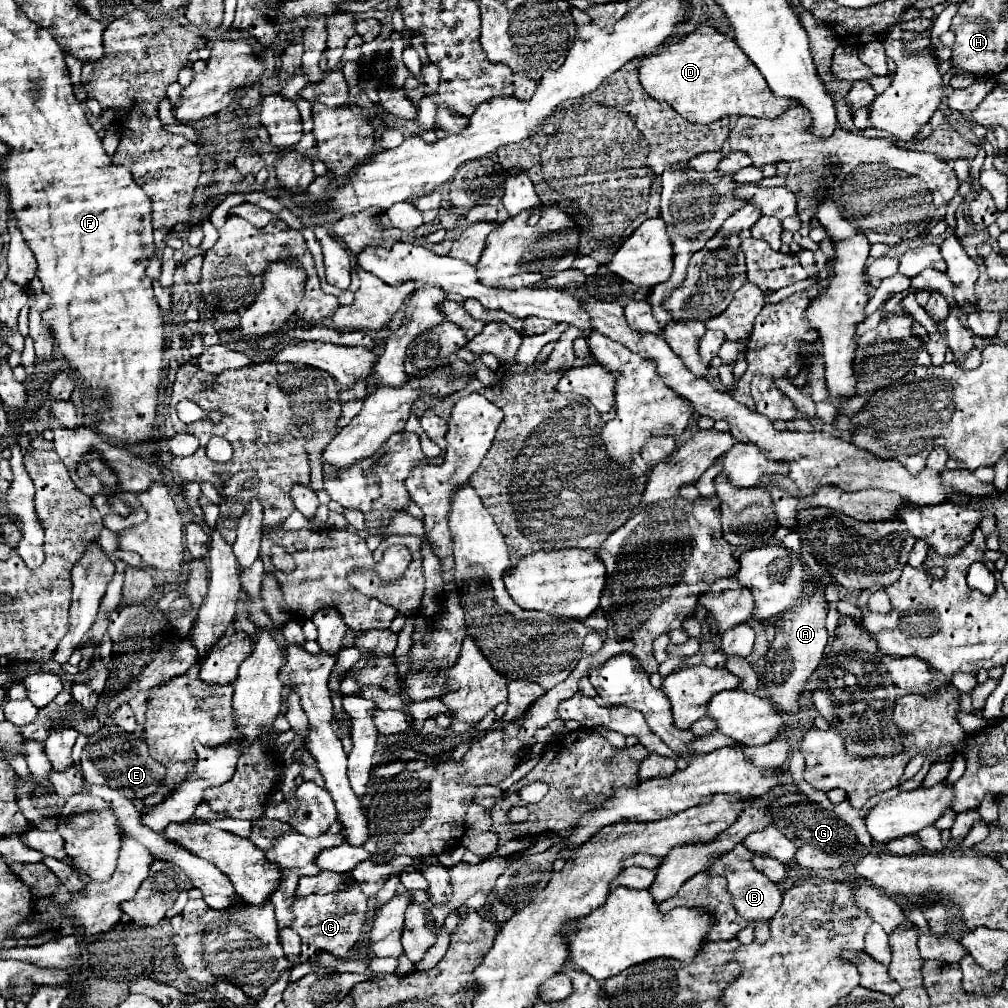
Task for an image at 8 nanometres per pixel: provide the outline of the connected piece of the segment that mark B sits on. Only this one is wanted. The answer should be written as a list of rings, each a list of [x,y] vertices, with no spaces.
[[[738,843],[726,855],[718,857],[708,867],[708,873],[710,875],[724,875],[728,879],[728,893],[734,899],[734,909],[738,911],[738,915],[742,915],[750,923],[754,923],[754,921],[770,921],[774,917],[774,913],[778,911],[778,905],[782,903],[782,891],[778,889],[776,883],[772,883],[766,875],[762,875],[760,871],[756,871],[752,867],[752,853],[742,843]]]

